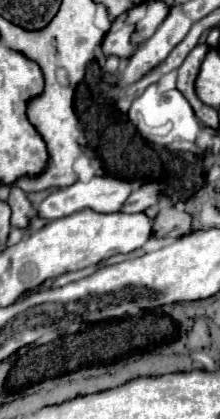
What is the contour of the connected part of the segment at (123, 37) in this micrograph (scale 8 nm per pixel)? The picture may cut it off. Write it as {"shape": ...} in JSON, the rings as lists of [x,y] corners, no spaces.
{"shape":[[[123,24],[119,26],[115,32],[111,30],[107,36],[105,36],[105,42],[103,42],[103,52],[105,56],[119,56],[119,58],[129,58],[135,54],[137,46],[131,42],[131,36],[135,32],[135,24]]]}

